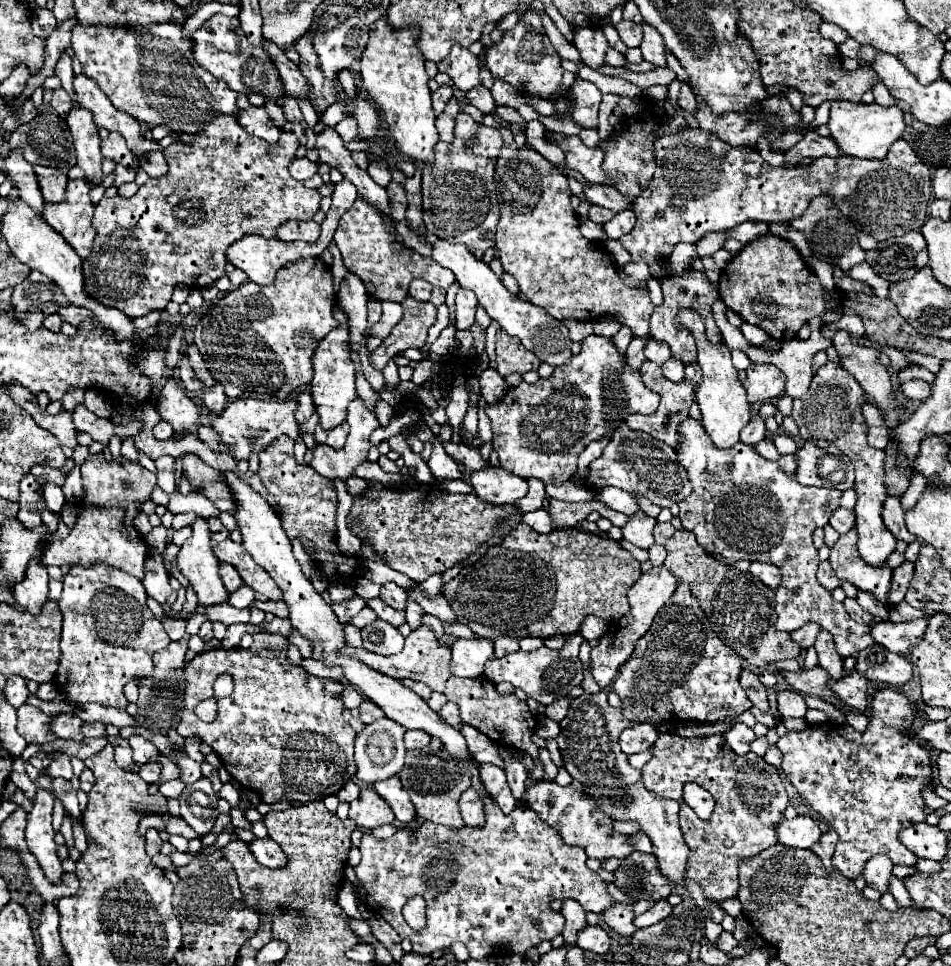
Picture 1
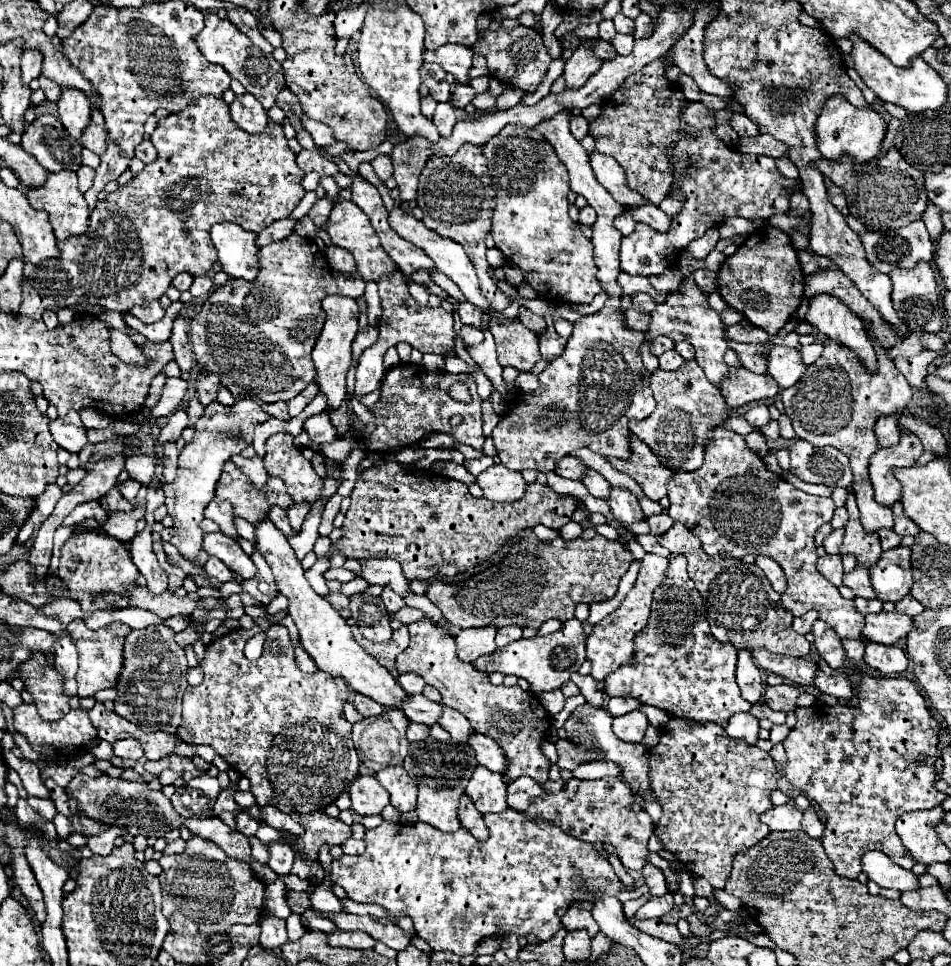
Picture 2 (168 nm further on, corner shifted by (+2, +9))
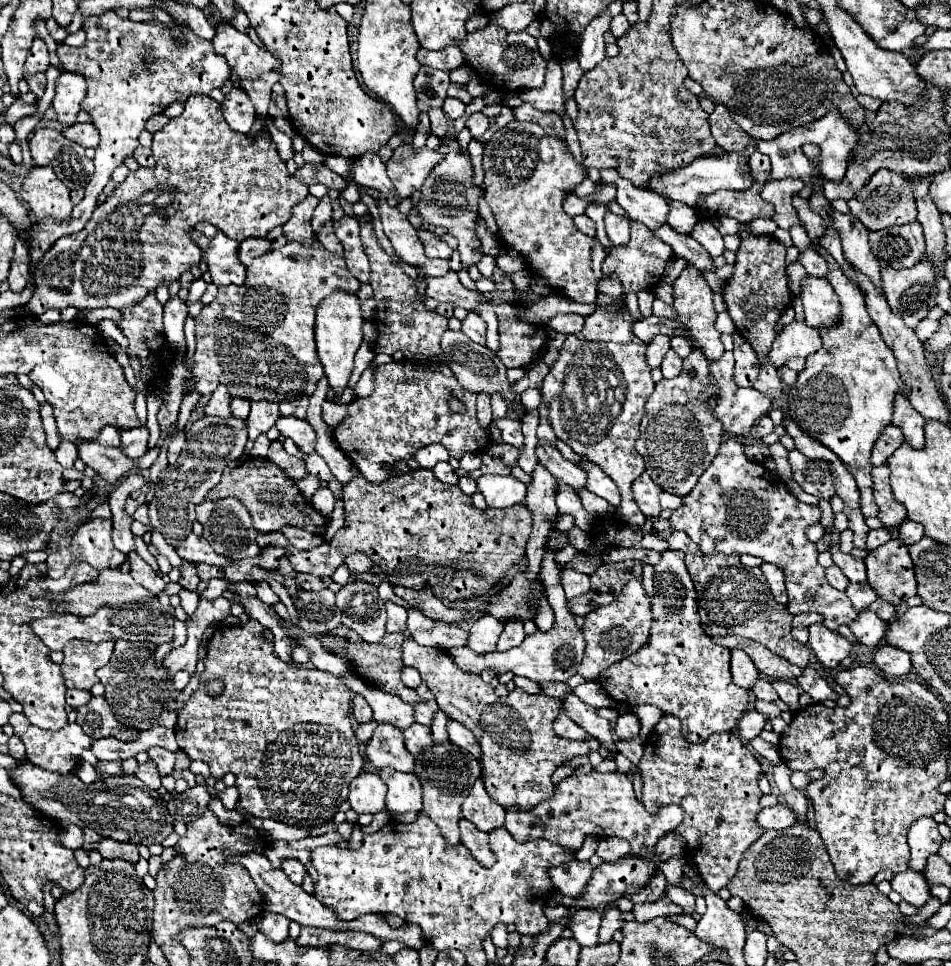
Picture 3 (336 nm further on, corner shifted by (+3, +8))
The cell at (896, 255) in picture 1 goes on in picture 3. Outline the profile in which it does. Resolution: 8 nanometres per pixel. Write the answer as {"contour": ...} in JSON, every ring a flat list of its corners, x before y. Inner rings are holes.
{"contour":[[918,221,872,231,870,247,872,253,878,257,882,269,912,267,914,263,924,259,924,233]]}

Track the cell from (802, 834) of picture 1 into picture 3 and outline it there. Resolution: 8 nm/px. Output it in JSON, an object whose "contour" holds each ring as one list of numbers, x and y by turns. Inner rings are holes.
{"contour":[[774,805,774,807,762,809,756,817,764,829,786,829,796,823,796,815,784,805]]}

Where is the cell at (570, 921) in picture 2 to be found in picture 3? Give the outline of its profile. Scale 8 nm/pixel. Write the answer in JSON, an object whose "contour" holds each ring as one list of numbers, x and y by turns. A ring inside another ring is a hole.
{"contour":[[578,909,570,921,568,929,572,931,574,939,584,947,584,945,596,945,598,943,598,927,600,927,602,915,590,909]]}

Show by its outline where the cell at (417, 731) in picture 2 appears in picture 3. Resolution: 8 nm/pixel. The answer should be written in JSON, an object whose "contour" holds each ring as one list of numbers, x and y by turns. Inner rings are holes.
{"contour":[[414,723,412,727,404,729,404,739,406,739,406,747,412,755,418,755,424,747,432,745,432,731,426,725]]}

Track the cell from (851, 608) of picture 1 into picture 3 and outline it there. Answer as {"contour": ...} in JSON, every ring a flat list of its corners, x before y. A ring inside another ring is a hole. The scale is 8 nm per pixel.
{"contour":[[876,599,870,607,868,607,868,611,874,611,880,619,884,619,884,621,892,621,894,619,894,605,888,605,888,601,884,601,884,599]]}

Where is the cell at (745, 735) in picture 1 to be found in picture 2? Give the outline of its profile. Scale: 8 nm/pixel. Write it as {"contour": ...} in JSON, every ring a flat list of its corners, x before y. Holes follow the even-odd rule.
{"contour":[[735,714,729,720,725,730,731,738,743,740,747,744,755,744,757,742,757,732,759,732,759,720,753,718,751,714]]}

